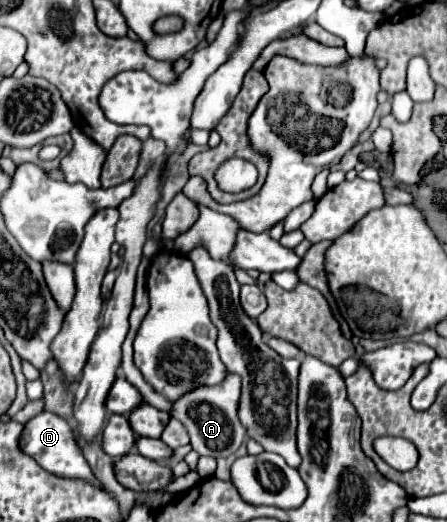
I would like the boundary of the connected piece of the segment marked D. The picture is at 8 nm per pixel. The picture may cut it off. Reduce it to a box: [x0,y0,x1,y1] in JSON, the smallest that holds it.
[22,412,104,490]

